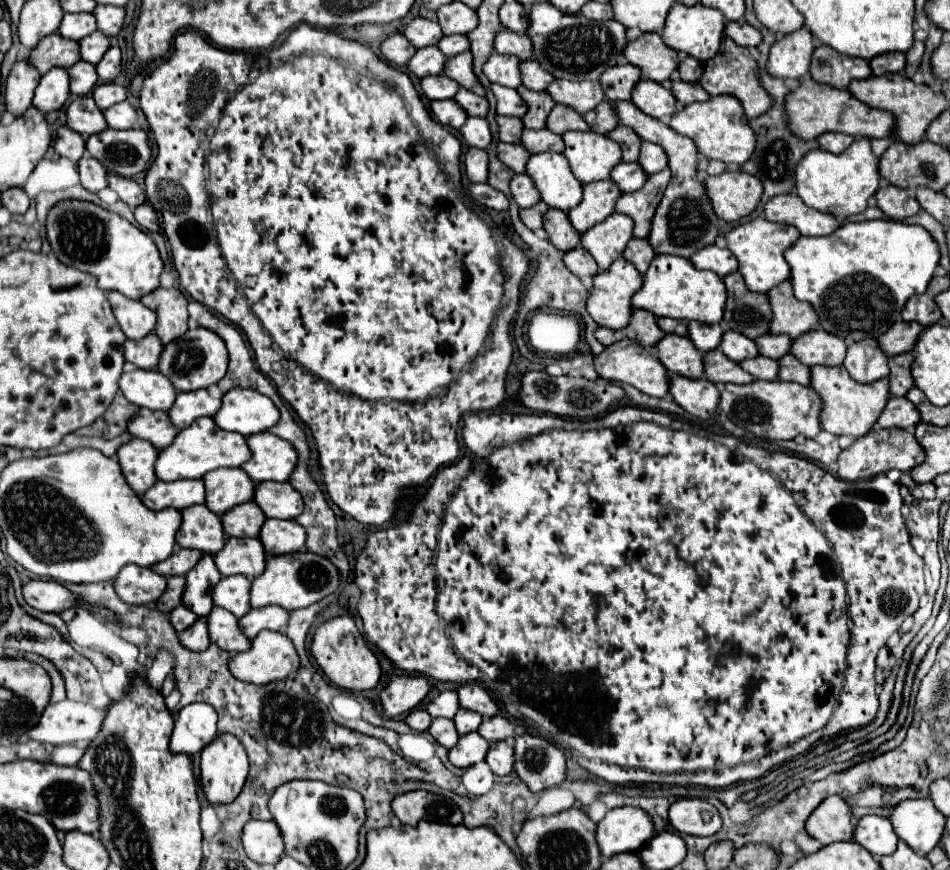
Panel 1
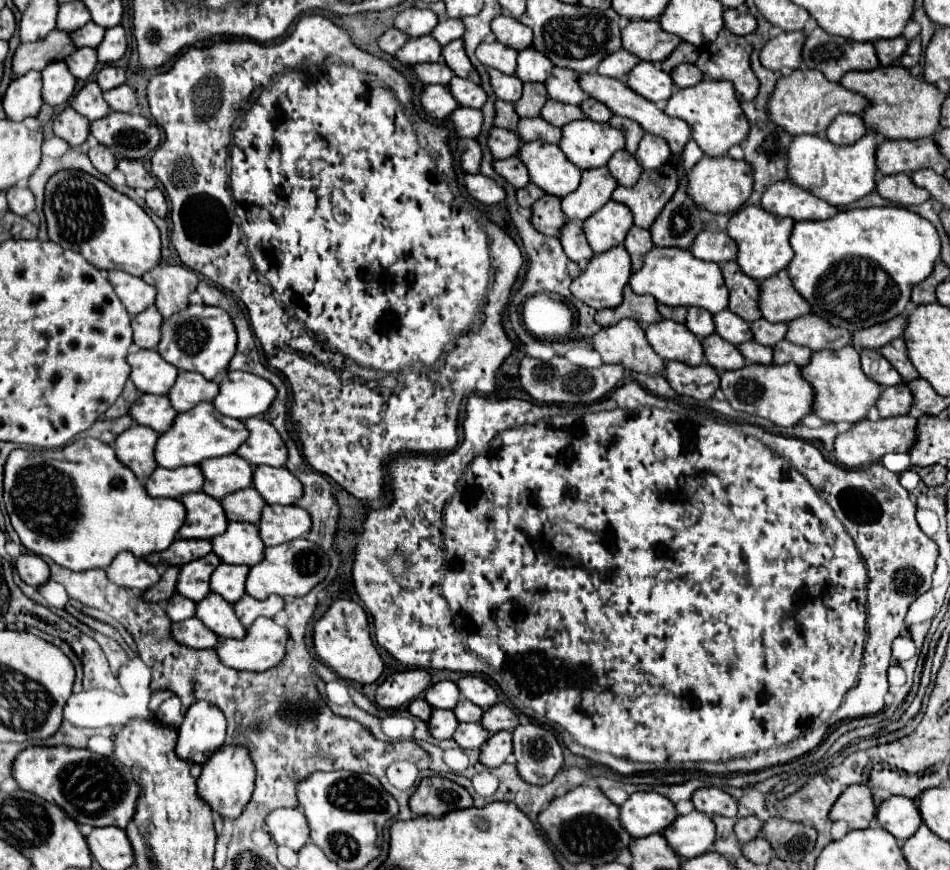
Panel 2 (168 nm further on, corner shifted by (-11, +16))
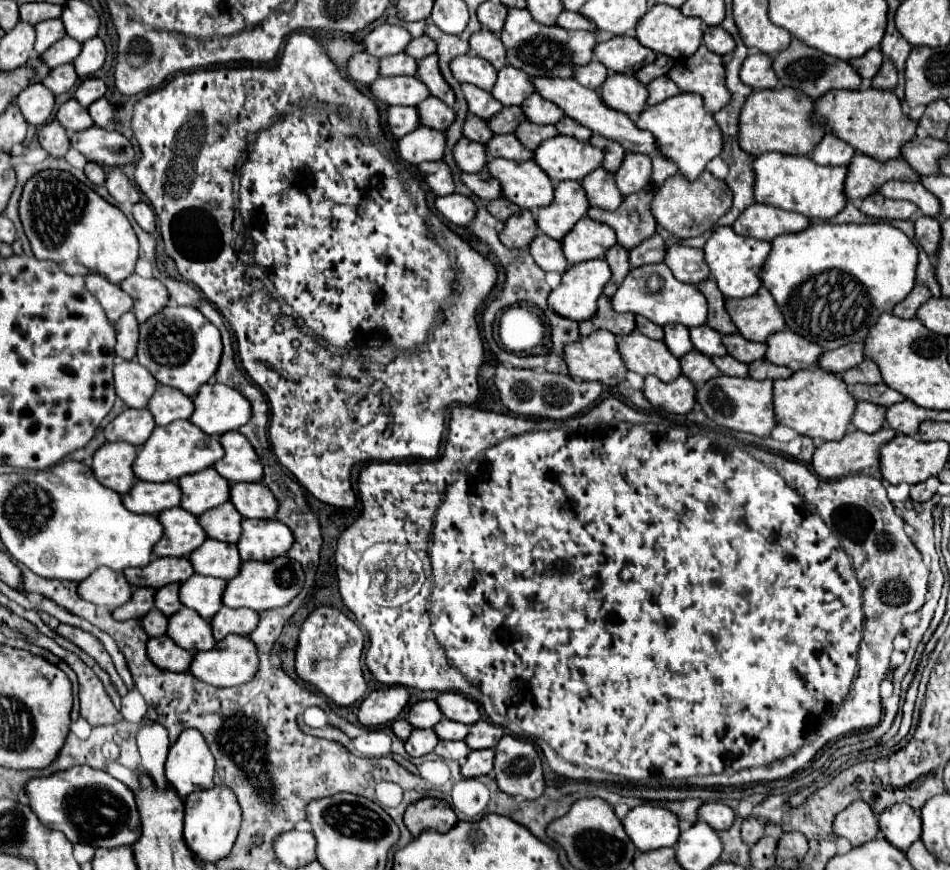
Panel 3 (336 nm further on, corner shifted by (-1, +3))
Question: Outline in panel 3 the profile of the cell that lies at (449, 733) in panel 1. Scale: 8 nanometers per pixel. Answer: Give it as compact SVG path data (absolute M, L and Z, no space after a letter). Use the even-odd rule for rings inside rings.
M413 729L411 737L405 741L405 751L409 757L425 757L439 743L433 729Z

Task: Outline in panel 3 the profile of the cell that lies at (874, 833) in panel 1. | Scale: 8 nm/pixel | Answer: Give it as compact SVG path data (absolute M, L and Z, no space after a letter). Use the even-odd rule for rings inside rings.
M893 805L879 815L881 833L897 849L907 851L921 837L921 817L909 805Z

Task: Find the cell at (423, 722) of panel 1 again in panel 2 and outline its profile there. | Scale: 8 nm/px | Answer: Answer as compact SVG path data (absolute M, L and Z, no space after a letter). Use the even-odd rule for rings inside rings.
M417 698L417 700L413 700L413 702L409 704L409 712L411 712L413 716L417 716L417 718L425 720L425 722L429 720L431 710L433 710L433 708L429 708L429 704L427 704L423 698Z

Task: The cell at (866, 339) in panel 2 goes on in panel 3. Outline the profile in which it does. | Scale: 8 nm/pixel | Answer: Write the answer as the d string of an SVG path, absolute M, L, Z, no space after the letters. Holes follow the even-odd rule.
M855 343L855 345L843 345L833 351L823 351L817 361L817 367L833 375L841 375L853 365L859 365L861 361L863 361L863 343Z

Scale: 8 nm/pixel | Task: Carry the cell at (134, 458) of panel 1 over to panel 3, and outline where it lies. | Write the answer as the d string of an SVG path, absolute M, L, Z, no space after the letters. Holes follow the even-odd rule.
M105 443L93 455L91 469L95 479L119 495L125 495L135 483L135 475L131 471L135 455L137 449L129 443Z

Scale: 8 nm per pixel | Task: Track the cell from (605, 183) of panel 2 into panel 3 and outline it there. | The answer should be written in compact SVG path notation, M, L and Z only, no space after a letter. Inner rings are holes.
M561 181L555 185L553 203L541 207L535 213L535 221L539 231L549 235L551 239L563 239L573 225L587 213L589 201L583 193L579 181Z

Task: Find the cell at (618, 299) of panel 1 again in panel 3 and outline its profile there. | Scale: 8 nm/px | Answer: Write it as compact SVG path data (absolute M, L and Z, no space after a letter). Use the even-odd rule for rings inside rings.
M603 259L571 265L561 275L559 287L549 293L549 309L577 323L591 319L597 311L597 299L603 293L603 285L609 279L611 269Z

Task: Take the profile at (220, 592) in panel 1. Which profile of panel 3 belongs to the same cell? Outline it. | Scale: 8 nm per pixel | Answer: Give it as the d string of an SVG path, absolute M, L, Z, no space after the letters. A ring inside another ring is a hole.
M193 575L179 587L179 599L185 607L195 609L203 619L213 619L213 615L221 609L221 593L227 581L217 577Z

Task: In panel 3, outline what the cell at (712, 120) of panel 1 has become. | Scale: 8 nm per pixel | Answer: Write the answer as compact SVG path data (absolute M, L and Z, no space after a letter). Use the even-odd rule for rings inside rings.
M679 93L659 105L647 107L635 125L653 133L659 155L673 161L679 173L689 181L695 181L705 171L705 165L721 153L719 127L715 125L713 115L705 111L703 99L697 93Z

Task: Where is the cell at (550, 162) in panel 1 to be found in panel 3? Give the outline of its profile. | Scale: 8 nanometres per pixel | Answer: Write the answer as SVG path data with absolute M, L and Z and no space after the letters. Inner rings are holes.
M489 159L487 171L501 183L501 193L521 209L535 211L553 201L551 179L535 165L535 161L517 163L507 159Z

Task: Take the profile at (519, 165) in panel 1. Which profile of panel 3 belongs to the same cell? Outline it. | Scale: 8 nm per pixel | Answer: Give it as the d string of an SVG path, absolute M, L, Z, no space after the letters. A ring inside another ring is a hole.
M459 139L453 147L453 159L457 167L465 173L477 173L485 169L487 155L485 155L485 145L469 141L469 139Z

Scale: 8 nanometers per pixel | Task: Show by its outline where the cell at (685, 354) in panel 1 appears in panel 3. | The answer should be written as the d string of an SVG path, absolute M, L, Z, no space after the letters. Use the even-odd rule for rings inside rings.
M639 331L625 335L617 343L619 355L623 357L629 371L639 375L655 375L663 383L669 383L681 375L679 359L675 359L663 341L653 341Z

